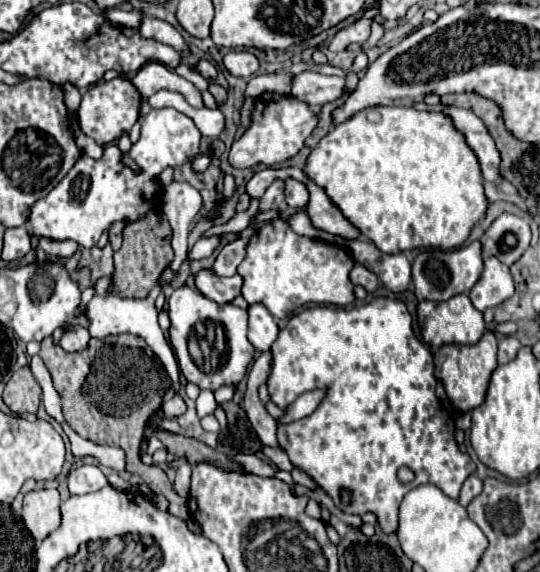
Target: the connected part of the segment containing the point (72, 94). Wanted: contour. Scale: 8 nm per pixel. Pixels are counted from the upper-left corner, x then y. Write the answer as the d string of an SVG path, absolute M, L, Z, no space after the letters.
M70 83L63 85L64 100L70 114L75 114L81 103L81 94L79 90Z

